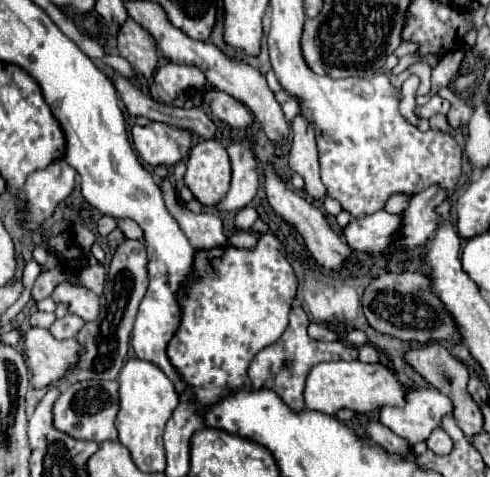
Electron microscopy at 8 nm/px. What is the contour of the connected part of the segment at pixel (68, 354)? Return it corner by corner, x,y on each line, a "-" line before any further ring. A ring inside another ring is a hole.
31,327
23,335
27,365
31,367
31,385
43,389
61,381
81,361
81,345
77,339
57,341
47,329

